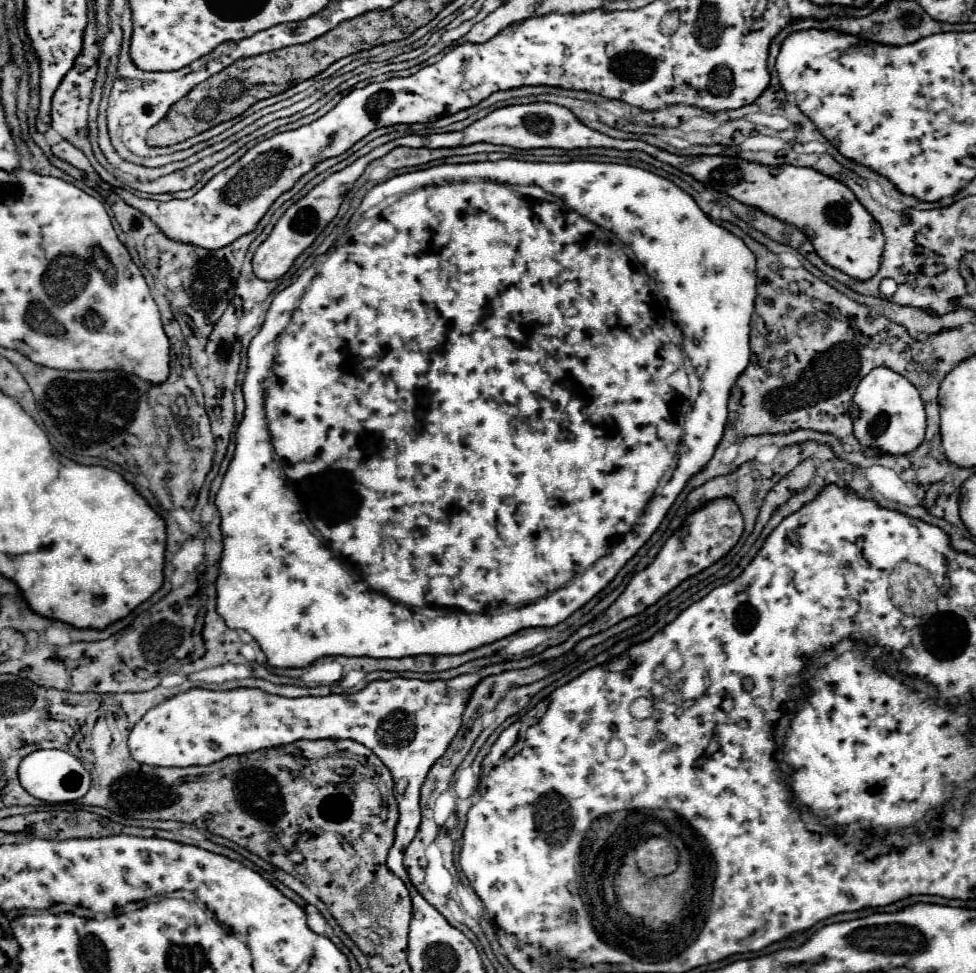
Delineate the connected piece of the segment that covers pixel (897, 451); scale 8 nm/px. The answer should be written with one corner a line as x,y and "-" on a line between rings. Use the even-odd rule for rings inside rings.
876,367
872,369
858,385
856,393
854,393
854,405
858,407
858,415
852,415
852,423
854,423
854,437
858,439
858,443
866,449
870,449
876,455
908,455
912,453
922,441
924,441
924,431
926,431
926,413
924,413
924,403
920,399
918,389
902,375
894,373
888,367

